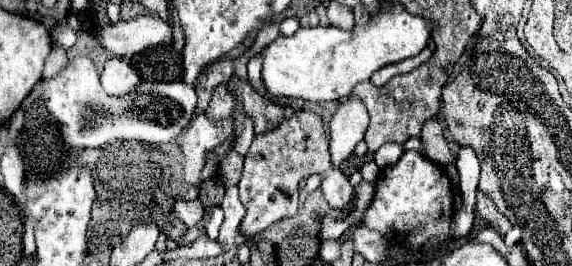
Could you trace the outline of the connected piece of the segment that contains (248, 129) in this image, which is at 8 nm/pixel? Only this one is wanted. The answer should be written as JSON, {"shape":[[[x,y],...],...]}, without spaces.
{"shape":[[[245,115],[245,129],[243,129],[243,133],[237,137],[233,149],[235,149],[237,153],[245,155],[245,153],[249,151],[249,145],[251,145],[251,141],[253,141],[253,137],[255,137],[255,133],[253,133],[253,121]]]}

